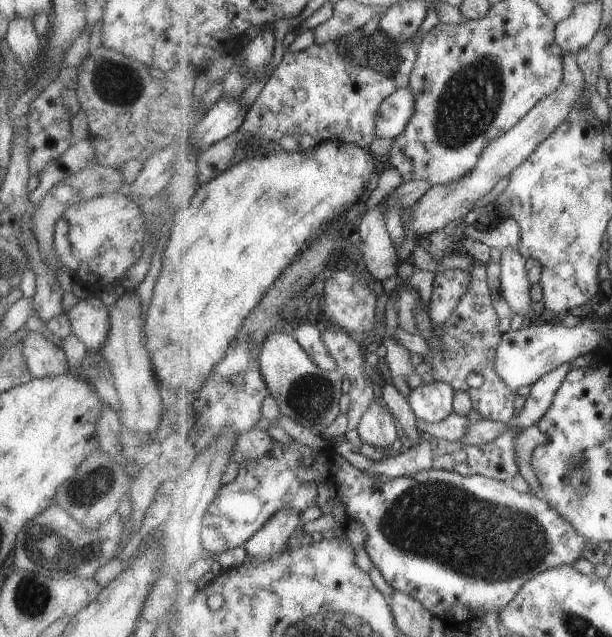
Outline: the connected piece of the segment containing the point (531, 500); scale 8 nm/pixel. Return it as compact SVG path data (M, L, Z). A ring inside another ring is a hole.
M275 441L269 454L264 454L261 458L249 459L242 462L240 464L239 476L237 476L232 483L222 485L216 493L202 493L202 495L193 502L193 528L197 538L200 540L201 547L212 550L217 555L221 552L225 552L227 548L243 547L258 530L261 530L266 525L266 522L269 521L270 518L273 518L284 509L293 509L300 514L301 512L305 512L309 506L317 505L320 508L321 506L325 506L327 502L330 503L331 506L333 506L333 504L339 504L339 502L342 503L343 506L345 506L345 516L351 518L353 521L362 523L365 527L367 540L365 541L364 548L369 554L373 564L379 568L386 582L394 590L414 596L415 599L426 606L427 610L441 617L449 617L450 614L447 612L451 610L451 606L461 603L469 606L469 608L485 607L487 610L497 609L501 612L510 605L510 602L517 596L519 589L521 589L526 582L529 582L531 578L535 578L538 574L541 574L547 569L552 569L553 567L575 564L579 558L583 557L584 549L590 544L590 540L586 536L583 536L563 515L560 515L560 512L545 496L540 497L539 495L529 492L518 492L515 488L507 486L505 481L495 480L483 475L467 476L455 471L427 469L416 472L415 474L395 477L388 482L380 482L377 475L359 470L346 458L343 458L343 455L339 455L330 447L316 451L297 441L292 441L292 443L288 445ZM308 456L314 458L314 464L305 467L303 466L303 462L301 462L301 458Z

